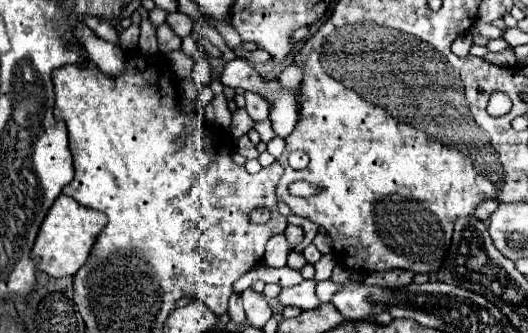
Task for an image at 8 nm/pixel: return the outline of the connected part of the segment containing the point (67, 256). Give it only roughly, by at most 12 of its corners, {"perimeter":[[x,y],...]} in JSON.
{"perimeter":[[61,194],[33,246],[39,270],[77,274],[105,216]]}

